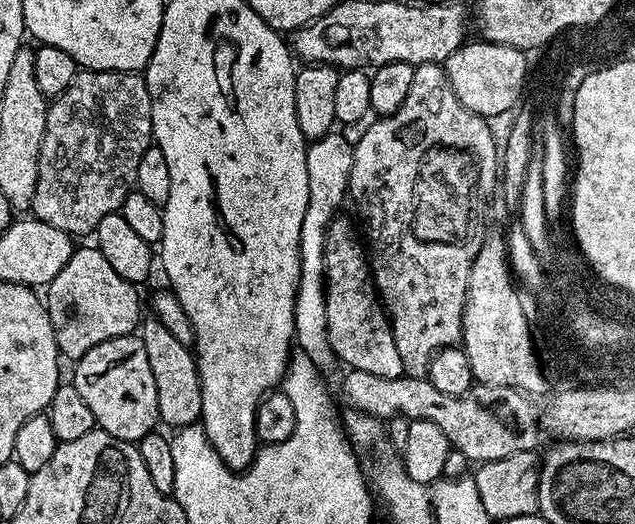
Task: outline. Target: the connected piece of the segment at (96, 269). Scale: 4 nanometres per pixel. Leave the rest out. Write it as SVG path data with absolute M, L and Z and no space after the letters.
M89 245L89 247L78 246L74 250L73 256L67 261L67 265L63 265L63 269L59 269L56 277L47 284L48 291L47 310L49 320L55 333L58 352L66 360L68 360L67 358L70 361L81 359L83 353L87 353L87 349L95 349L95 345L99 345L111 337L134 334L143 319L141 299L137 296L138 288L134 284L128 283L123 277L119 277L119 273L115 273L115 269L111 269L107 257L103 257L103 253L95 245Z

